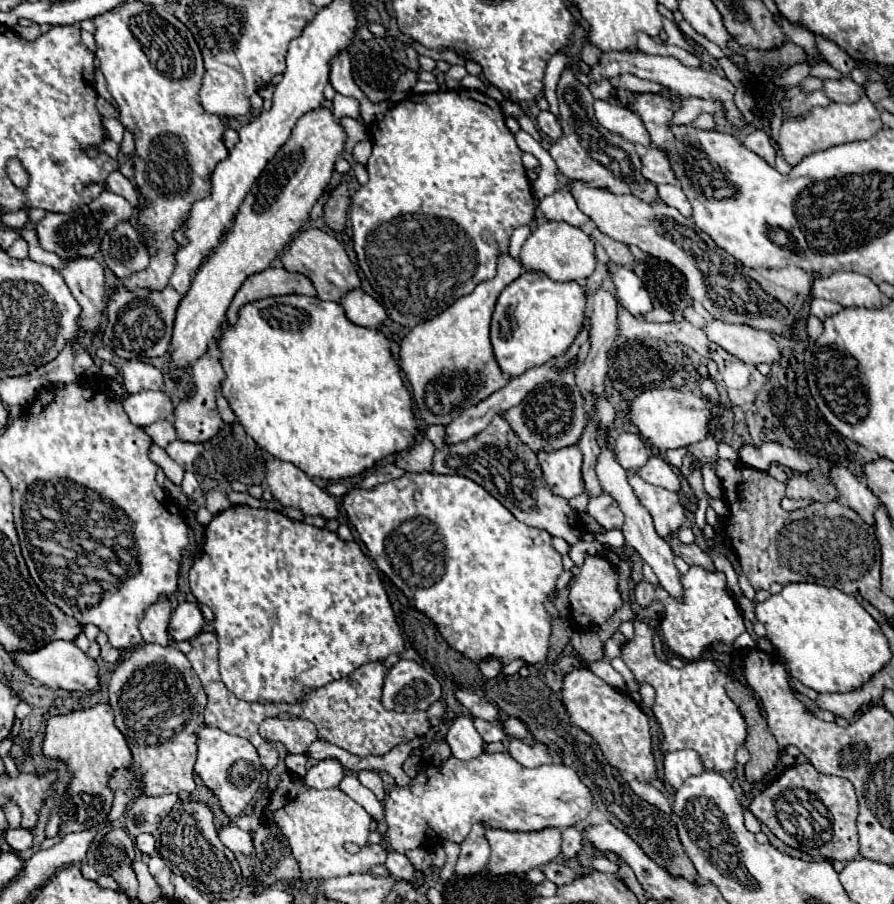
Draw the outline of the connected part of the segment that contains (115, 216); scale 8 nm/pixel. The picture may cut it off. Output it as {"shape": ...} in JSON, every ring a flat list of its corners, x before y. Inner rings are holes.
{"shape":[[103,192,97,200,91,204,83,206,77,212,71,214,45,214,41,222,37,222,37,240,39,246,47,252,57,254,61,260,71,260,71,258,95,258,99,252,103,236,117,226,119,222,125,222,131,218,131,204,113,192]]}

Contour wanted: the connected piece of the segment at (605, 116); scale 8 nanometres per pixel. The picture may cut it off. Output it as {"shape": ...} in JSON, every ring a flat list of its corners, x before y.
{"shape":[[595,100,595,118,603,128,623,136,631,144,643,144,643,146,651,144,649,132,643,126,639,114,635,114,629,108,613,106,605,100]]}

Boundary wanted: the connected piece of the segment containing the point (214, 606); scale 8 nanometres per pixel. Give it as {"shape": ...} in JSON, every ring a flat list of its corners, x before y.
{"shape":[[231,506,225,512,215,514,215,518,209,522,205,530,205,556,195,560,189,572,189,584,193,596,199,600,199,604,209,606,215,612,215,622,211,624,217,640,219,640,219,668,221,668,221,680,225,686,245,702,261,702,261,704,271,704,271,702,287,702,287,704,299,704,305,694,333,682,349,676,353,670,357,670,363,664,375,662,375,660,385,660,391,654,401,654,403,652,403,636,401,628,395,620,395,612,389,604,389,598,385,594,385,588,381,584,379,572,373,566,373,562,361,552,357,542,343,542,335,532,323,530,309,526,305,522,295,522,287,518,285,514,277,510,267,510,267,508,249,508,249,506]]}

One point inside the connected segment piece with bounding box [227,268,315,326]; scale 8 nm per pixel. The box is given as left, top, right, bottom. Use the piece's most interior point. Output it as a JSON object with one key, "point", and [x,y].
{"point":[274,281]}

